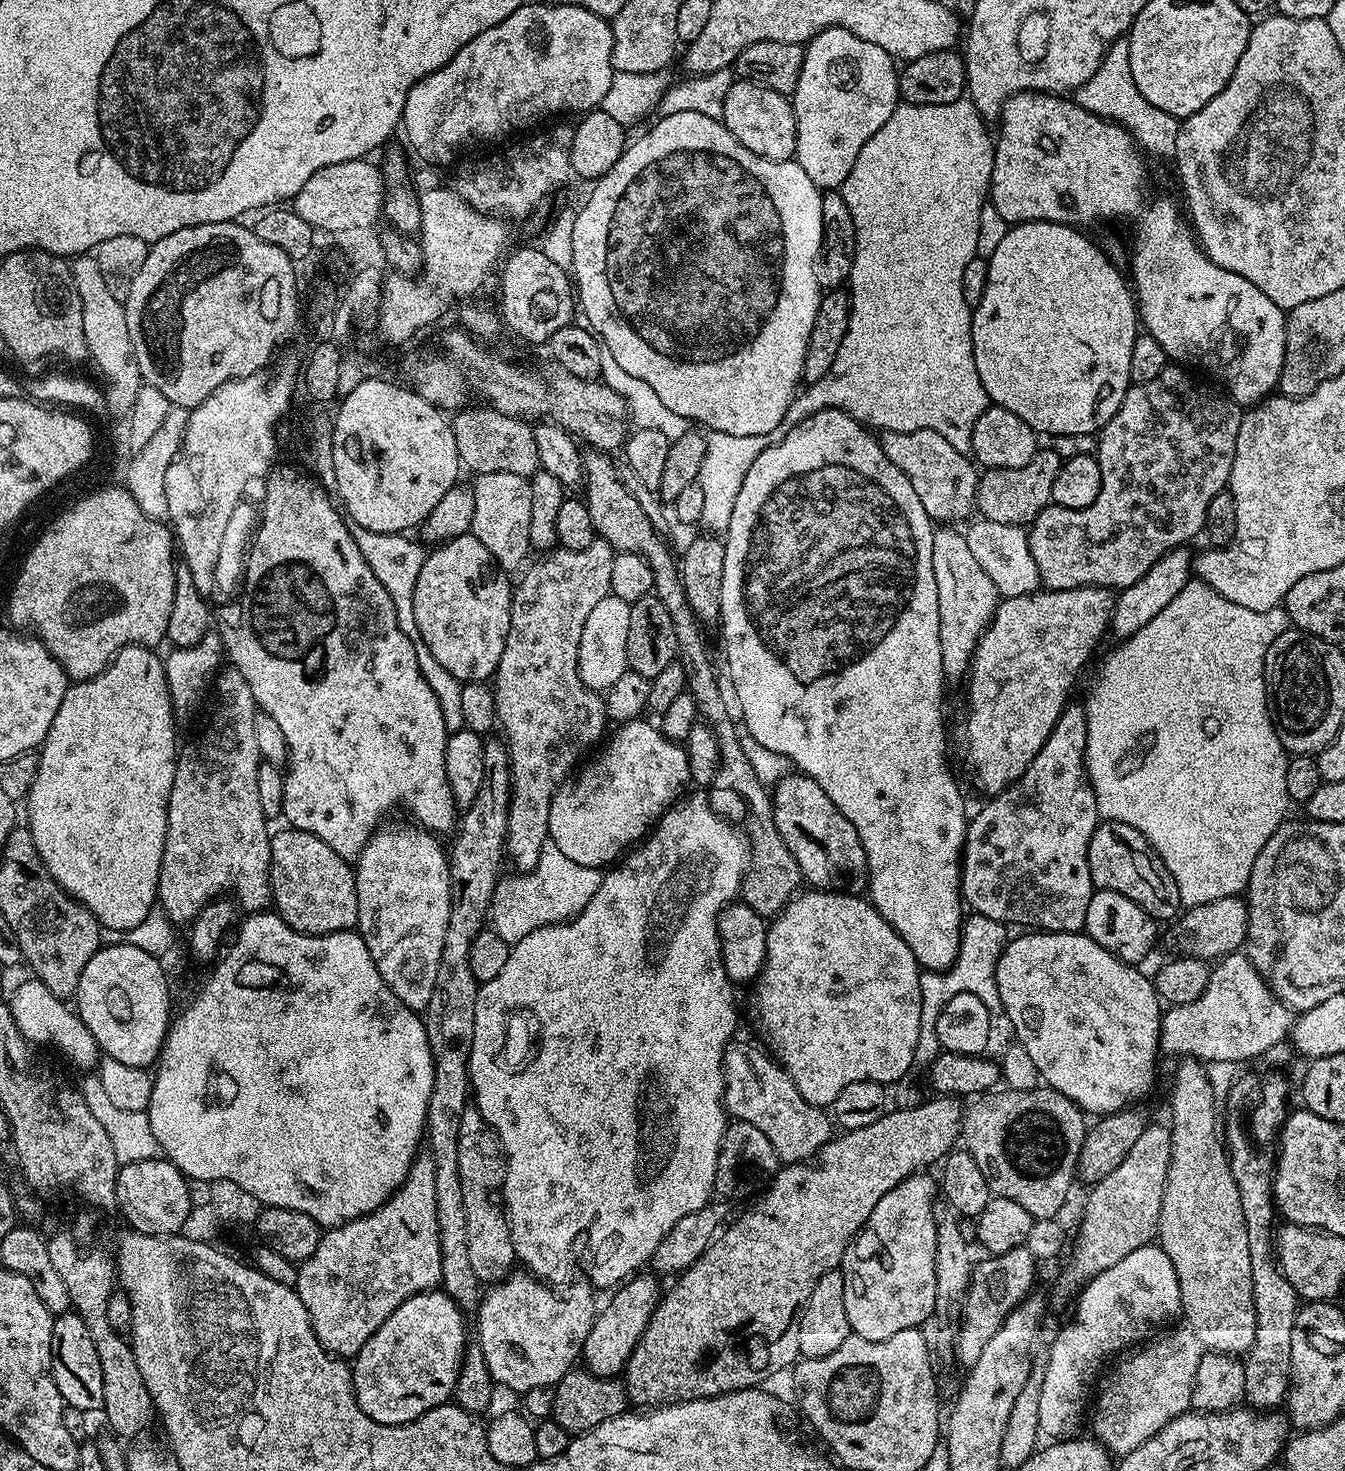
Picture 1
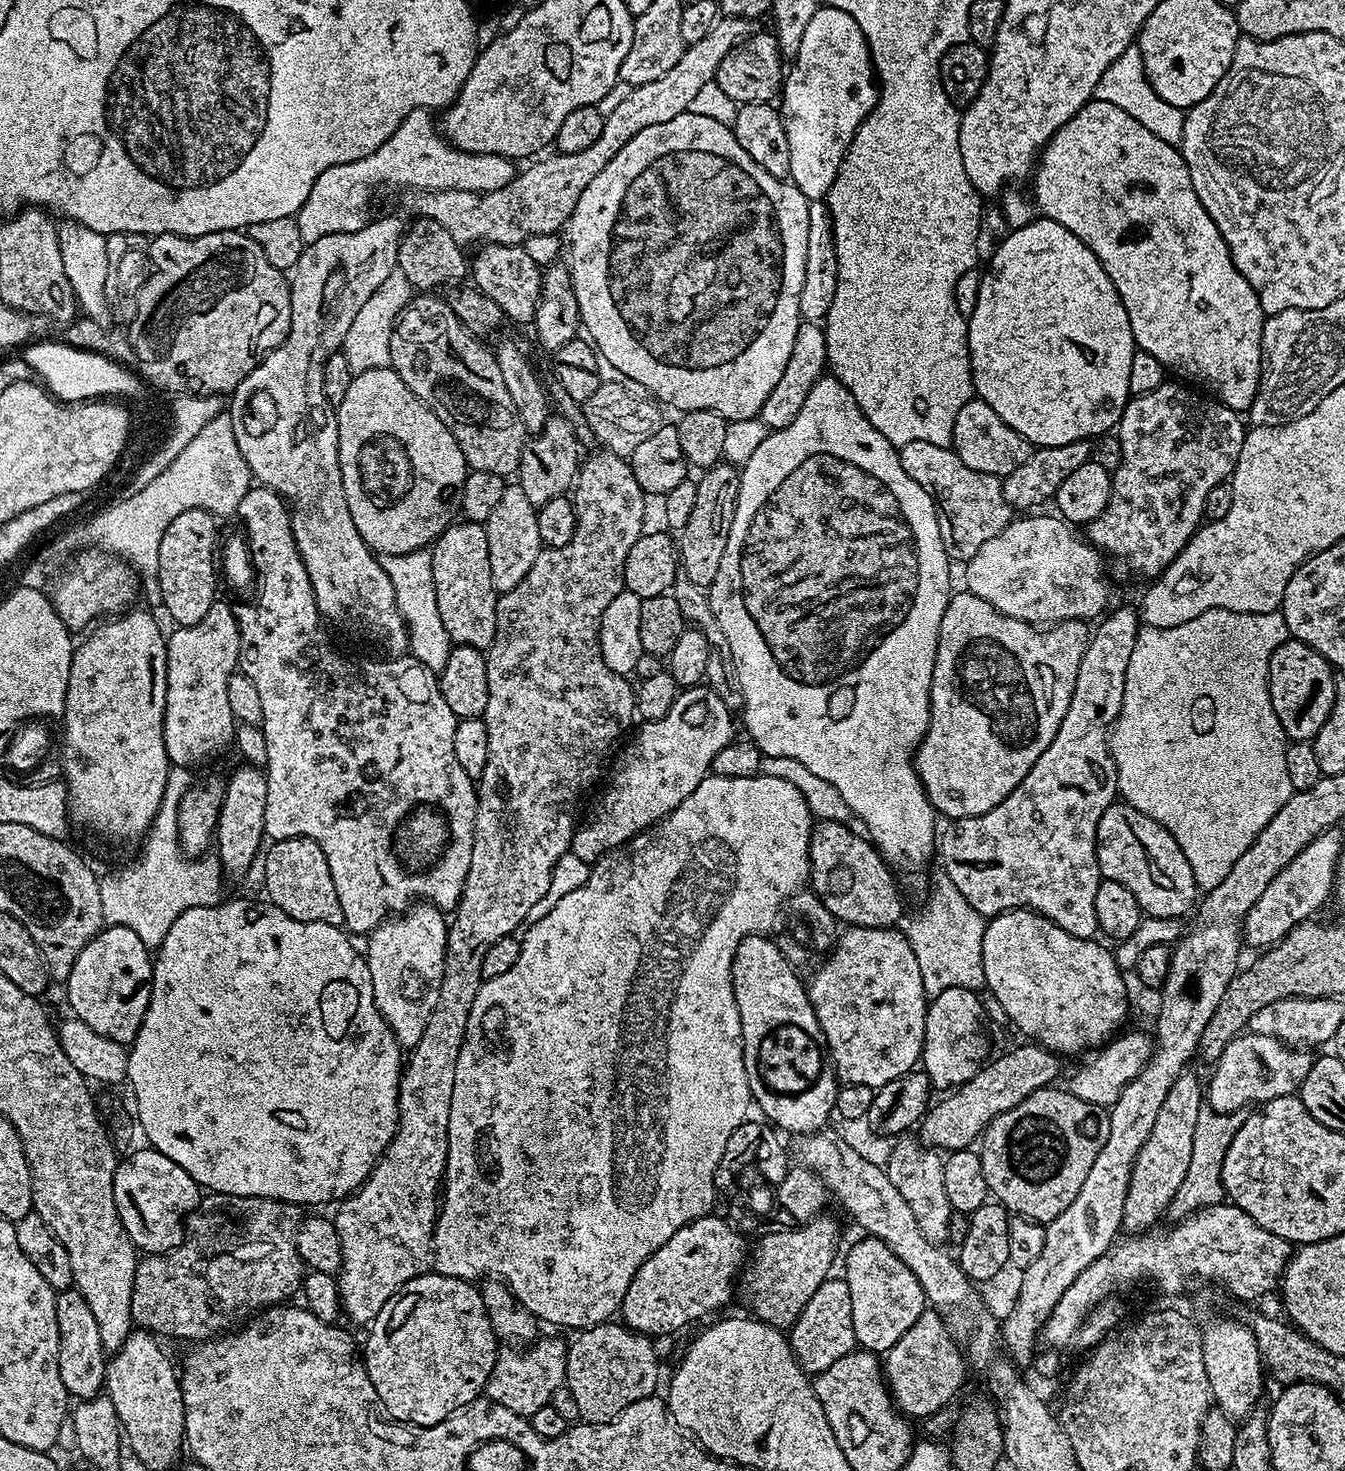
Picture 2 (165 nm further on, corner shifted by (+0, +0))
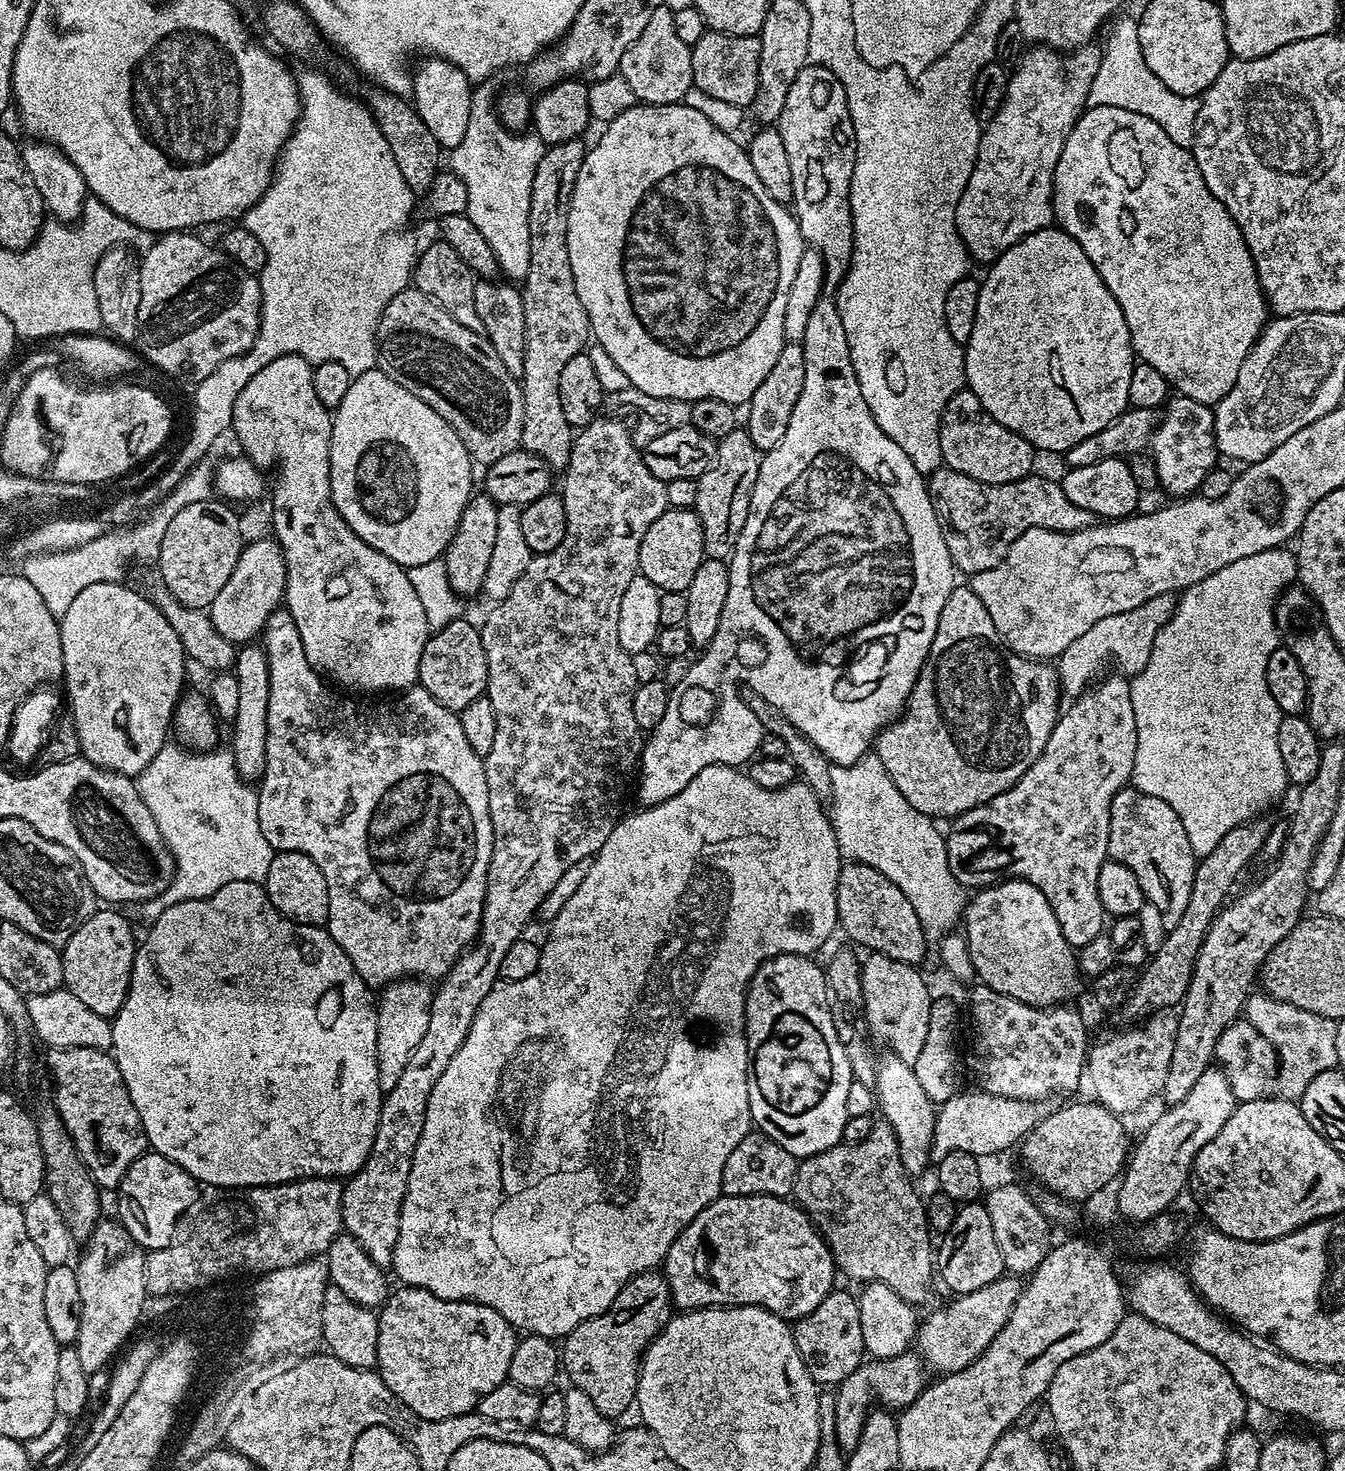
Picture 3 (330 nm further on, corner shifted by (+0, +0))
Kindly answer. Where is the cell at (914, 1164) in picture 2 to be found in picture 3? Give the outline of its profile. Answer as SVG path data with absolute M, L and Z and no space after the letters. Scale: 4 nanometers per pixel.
M891 1054L885 1055L884 1065L877 1067L876 1084L874 1083L874 1100L881 1112L883 1123L894 1130L894 1138L898 1144L898 1154L902 1166L909 1174L920 1172L927 1166L932 1156L932 1135L936 1125L937 1105L926 1096L921 1083L915 1077L913 1065L902 1062Z

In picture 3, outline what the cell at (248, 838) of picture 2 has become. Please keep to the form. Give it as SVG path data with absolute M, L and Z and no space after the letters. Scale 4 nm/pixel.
M249 642L237 651L234 673L238 682L239 703L236 719L231 721L230 751L234 766L245 781L256 782L266 770L266 714L270 702L270 666L268 656L259 643Z

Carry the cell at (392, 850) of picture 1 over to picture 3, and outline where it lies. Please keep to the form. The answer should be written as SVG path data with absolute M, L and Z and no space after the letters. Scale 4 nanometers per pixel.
M405 978L385 984L378 996L376 1006L376 1061L381 1093L394 1090L394 1086L410 1062L418 1042L426 1038L426 1026L430 1026L430 1010L434 988L427 979Z

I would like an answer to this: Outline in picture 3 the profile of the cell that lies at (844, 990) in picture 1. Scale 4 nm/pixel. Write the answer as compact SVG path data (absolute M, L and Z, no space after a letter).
M877 954L868 957L868 961L860 964L863 1019L873 1037L892 1047L889 1048L891 1055L913 1065L926 1043L933 993L928 993L928 984L920 977L919 967Z

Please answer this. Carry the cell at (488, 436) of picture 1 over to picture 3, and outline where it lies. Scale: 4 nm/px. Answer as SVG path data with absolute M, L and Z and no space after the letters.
M414 286L403 288L382 310L380 320L376 324L376 368L384 372L398 386L410 390L430 410L434 410L462 438L468 455L477 465L487 466L498 462L498 458L506 458L506 454L520 448L522 438L522 394L517 377L502 366L498 354L494 354L494 346L481 333L466 330L462 322L454 322L442 306L438 306L426 294L419 292Z

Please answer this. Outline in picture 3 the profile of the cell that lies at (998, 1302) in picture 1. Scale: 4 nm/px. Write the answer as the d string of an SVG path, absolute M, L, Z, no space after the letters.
M912 1350L885 1360L868 1358L863 1364L857 1366L854 1374L846 1377L839 1384L838 1391L835 1393L836 1437L841 1452L850 1454L856 1449L856 1443L860 1441L860 1431L864 1425L864 1420L875 1405L872 1404L875 1400L881 1400L884 1403L881 1405L892 1410L903 1410L914 1403L926 1387L924 1370L926 1371L924 1360Z

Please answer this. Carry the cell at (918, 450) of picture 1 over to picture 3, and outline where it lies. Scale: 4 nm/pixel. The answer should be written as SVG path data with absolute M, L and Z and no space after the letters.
M941 466L927 477L928 493L957 573L975 574L998 566L1012 543L1031 528L1073 532L1098 523L1098 517L1066 498L1063 483L1055 484L1036 475L1023 476L1015 484L983 484L958 474L958 470Z

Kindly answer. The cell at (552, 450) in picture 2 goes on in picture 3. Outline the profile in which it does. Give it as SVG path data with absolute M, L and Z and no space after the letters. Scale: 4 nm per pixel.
M578 139L545 147L537 170L534 171L533 188L530 190L530 270L522 281L522 295L526 310L526 358L524 375L518 380L524 403L520 448L542 458L542 462L546 462L553 470L567 468L574 439L573 426L570 422L566 422L566 413L562 410L562 398L558 394L558 378L562 378L562 369L566 367L566 362L570 362L570 358L585 351L584 343L590 340L588 315L582 306L582 298L578 298L578 290L574 286L574 270L570 270L570 250L566 242L574 182L578 178L578 170L582 166L586 151L584 143L583 139Z

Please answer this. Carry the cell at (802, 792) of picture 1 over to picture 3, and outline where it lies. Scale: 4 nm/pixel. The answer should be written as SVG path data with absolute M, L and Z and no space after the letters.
M848 862L841 867L836 887L836 920L841 931L868 948L867 951L913 966L921 963L928 946L918 914L914 914L914 906L910 906L910 898L906 898L886 874L874 870L874 866Z

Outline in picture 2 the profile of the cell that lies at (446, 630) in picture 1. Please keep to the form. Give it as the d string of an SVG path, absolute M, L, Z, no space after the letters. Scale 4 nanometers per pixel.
M467 518L461 519L461 521L461 524L456 524L456 522L449 523L446 531L436 537L430 548L432 569L434 570L434 594L438 598L438 615L442 617L442 626L446 626L446 634L451 638L453 645L465 644L471 648L487 650L492 645L494 630L496 629L496 601L498 599L498 593L495 586L492 585L492 579L490 578L490 546L486 542L486 530L483 523Z

